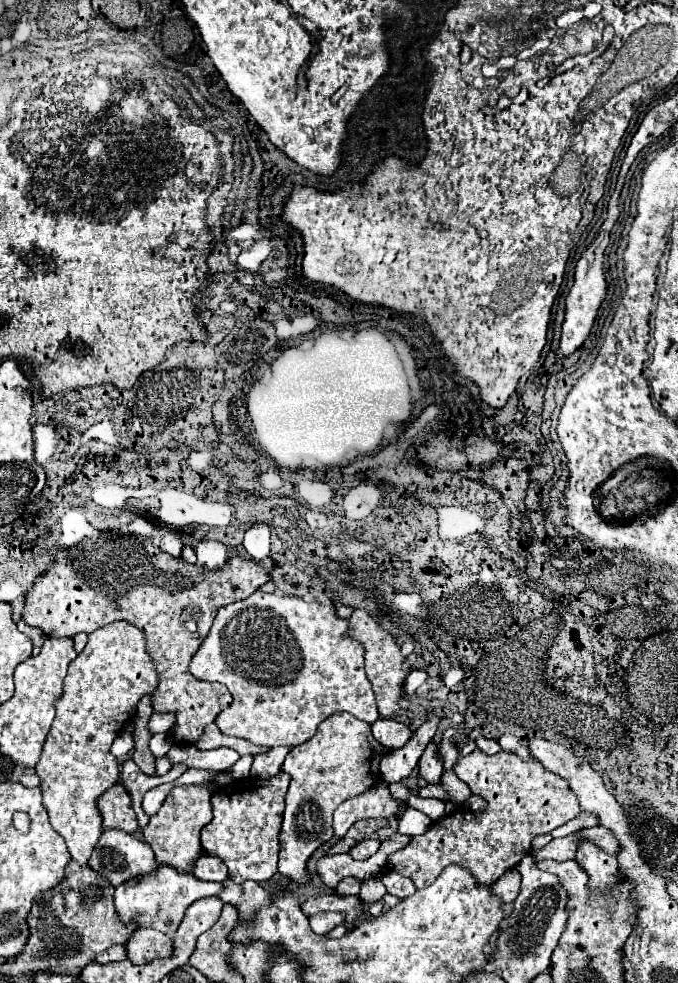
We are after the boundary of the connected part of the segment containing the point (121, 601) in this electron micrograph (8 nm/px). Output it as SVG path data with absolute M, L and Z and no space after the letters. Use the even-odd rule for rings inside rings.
M109 533L95 539L83 539L79 545L71 547L71 555L67 559L51 565L41 579L35 581L31 591L25 595L23 621L27 625L39 627L47 637L73 637L77 633L91 633L97 627L105 627L117 619L123 619L135 627L139 627L145 635L149 657L159 675L157 691L153 693L153 711L155 713L173 713L175 723L169 729L169 737L173 743L195 743L205 725L213 723L215 717L231 705L231 693L221 683L205 683L189 673L191 655L199 649L203 639L207 637L217 611L223 605L241 601L249 597L257 587L269 581L265 569L249 559L241 559L239 555L231 557L223 569L213 573L197 569L195 565L185 563L183 559L173 559L163 553L157 543L153 543L147 535L139 533ZM71 557L81 559L77 565L81 569L71 571ZM63 581L73 581L73 585L63 585Z

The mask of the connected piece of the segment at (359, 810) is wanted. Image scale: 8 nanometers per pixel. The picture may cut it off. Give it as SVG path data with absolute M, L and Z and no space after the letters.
M379 781L367 793L347 799L337 807L333 833L335 837L343 837L347 829L359 819L393 817L397 815L397 811L399 811L399 803L389 795L389 785L385 781Z

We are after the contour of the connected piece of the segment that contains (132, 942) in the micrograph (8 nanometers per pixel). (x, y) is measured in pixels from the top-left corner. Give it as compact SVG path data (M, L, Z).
M139 929L125 943L127 957L133 965L151 963L155 959L165 959L173 955L173 939L155 929Z

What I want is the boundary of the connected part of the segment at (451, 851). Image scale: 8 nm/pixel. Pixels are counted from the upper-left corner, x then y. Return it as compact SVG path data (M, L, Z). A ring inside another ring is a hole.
M479 749L457 759L453 771L461 781L475 787L475 793L487 799L489 807L483 815L469 809L457 809L435 821L427 833L411 837L411 841L387 857L387 867L409 877L417 889L429 887L447 865L465 867L477 883L491 887L505 871L513 869L529 851L531 839L551 833L581 813L577 797L569 791L567 781L549 773L539 761L523 761L515 753L485 755Z

